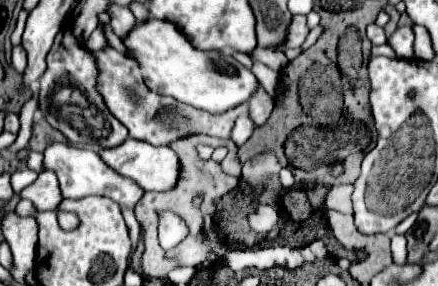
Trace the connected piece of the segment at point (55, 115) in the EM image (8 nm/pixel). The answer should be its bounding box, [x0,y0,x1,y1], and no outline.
[38,20,128,148]

